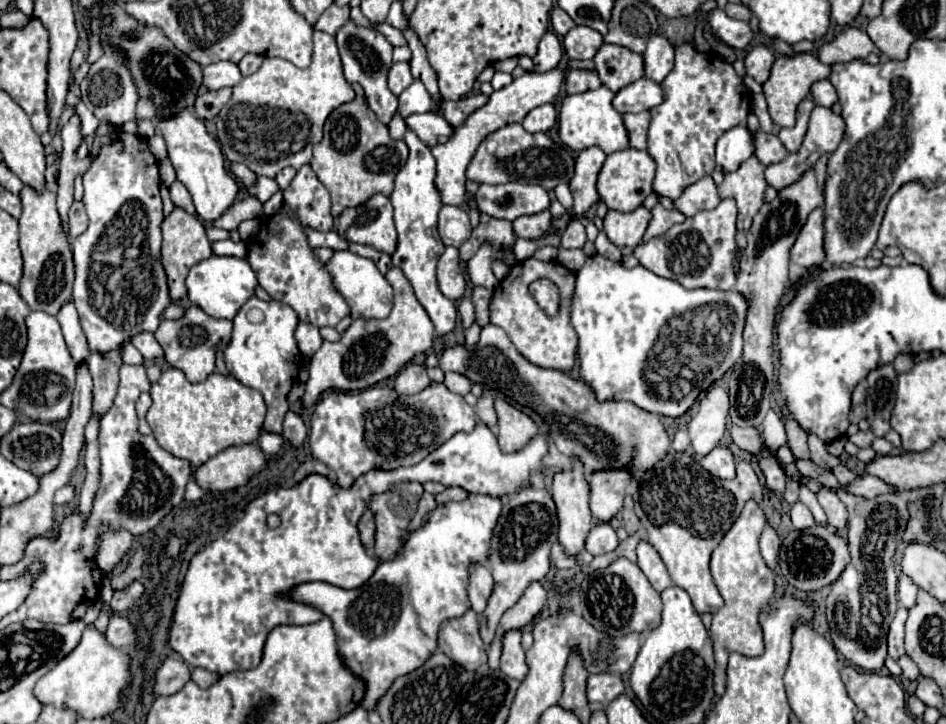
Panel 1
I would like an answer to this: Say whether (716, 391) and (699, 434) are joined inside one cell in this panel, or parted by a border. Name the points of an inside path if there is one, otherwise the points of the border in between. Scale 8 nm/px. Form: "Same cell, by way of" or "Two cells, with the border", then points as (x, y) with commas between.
Same cell, by way of (713, 415)

